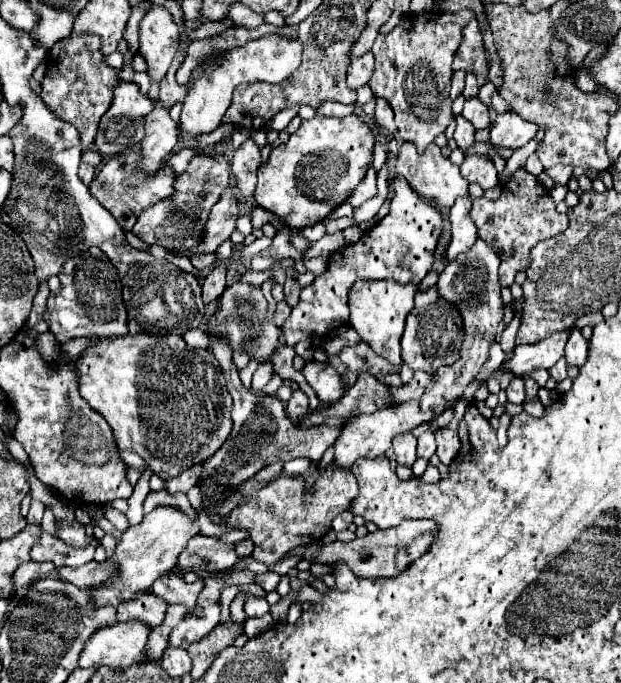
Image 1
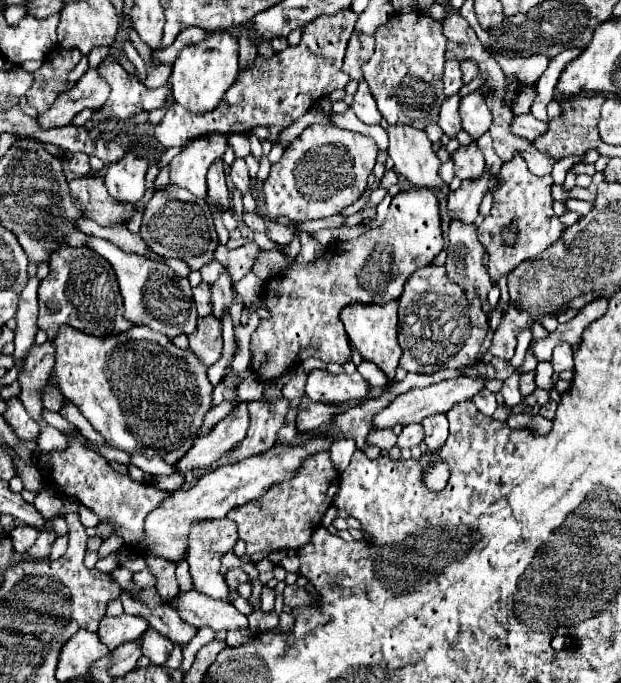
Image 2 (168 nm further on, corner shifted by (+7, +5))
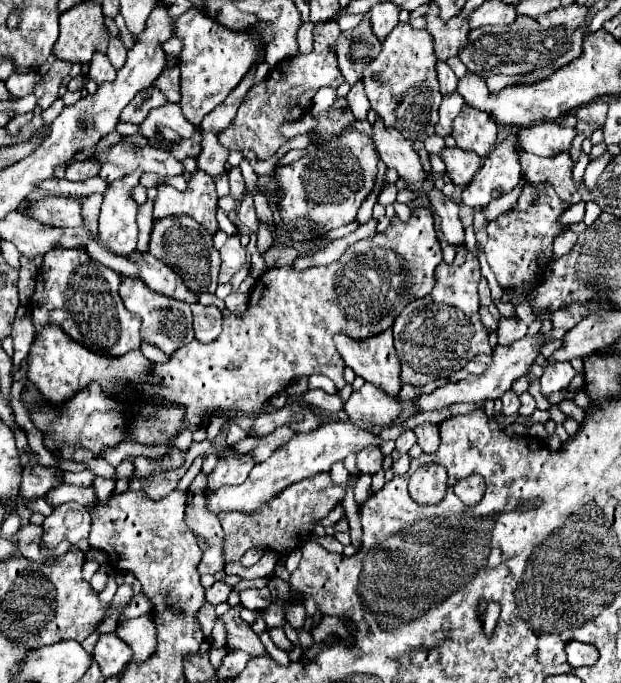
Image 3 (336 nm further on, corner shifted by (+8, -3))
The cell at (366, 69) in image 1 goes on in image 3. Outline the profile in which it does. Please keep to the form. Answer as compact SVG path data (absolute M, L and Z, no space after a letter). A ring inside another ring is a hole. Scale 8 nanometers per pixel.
M365 13L365 19L355 27L355 29L349 29L349 31L343 31L339 41L337 41L337 59L339 59L339 71L341 75L345 77L345 81L349 85L353 83L359 83L363 79L363 67L369 65L377 55L381 53L381 41L373 35L371 31L371 25L369 25L369 17Z

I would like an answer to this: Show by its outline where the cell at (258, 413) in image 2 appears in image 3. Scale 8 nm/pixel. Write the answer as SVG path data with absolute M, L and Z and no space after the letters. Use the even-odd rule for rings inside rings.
M221 455L213 473L209 475L209 489L215 491L223 485L239 485L251 471L251 467L255 465L253 455Z

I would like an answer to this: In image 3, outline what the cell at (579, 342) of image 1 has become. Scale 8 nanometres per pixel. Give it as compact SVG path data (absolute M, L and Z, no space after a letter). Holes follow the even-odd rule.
M559 361L547 363L545 373L541 377L541 393L549 395L553 391L561 391L571 383L573 377L575 377L575 369L571 367L571 363L559 363Z

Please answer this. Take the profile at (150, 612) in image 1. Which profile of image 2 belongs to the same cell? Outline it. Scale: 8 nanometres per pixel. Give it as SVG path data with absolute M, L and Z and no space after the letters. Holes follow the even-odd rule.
M120 615L120 617L104 617L98 627L98 637L102 643L114 651L118 645L126 641L136 641L146 631L146 619L136 615Z

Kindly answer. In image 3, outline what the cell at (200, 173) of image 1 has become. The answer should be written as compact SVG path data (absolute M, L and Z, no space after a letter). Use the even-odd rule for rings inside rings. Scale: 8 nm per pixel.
M189 215L157 219L157 223L153 223L153 231L151 231L149 253L153 257L161 259L163 263L167 263L177 275L181 275L181 279L189 287L189 291L215 293L221 257L219 257L219 251L213 247L213 235L209 235L209 231L199 227L199 223L195 219L189 219Z

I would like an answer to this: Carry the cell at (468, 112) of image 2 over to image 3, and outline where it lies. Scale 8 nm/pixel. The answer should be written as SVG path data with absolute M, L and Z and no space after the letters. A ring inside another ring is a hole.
M465 105L459 117L453 121L453 133L459 149L475 151L485 157L495 143L497 123L489 113L483 113L471 105Z

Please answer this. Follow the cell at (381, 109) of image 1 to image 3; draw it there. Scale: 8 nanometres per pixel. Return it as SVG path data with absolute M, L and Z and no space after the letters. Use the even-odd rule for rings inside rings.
M357 83L357 85L351 87L351 91L347 95L347 101L349 101L349 109L351 109L353 117L357 121L365 121L369 109L371 109L371 103L369 103L367 95L363 93L363 83Z

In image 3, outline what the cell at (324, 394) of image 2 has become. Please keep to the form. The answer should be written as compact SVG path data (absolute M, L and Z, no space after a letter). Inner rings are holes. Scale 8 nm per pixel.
M365 383L359 391L343 403L343 411L351 421L369 421L375 425L387 425L401 413L397 399L391 399L383 391L375 389L371 383Z

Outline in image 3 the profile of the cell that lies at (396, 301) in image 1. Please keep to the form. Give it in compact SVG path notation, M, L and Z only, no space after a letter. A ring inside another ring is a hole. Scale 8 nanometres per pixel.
M383 331L381 335L373 335L371 339L349 339L347 335L337 335L335 339L337 351L341 353L343 361L347 367L351 367L355 371L355 375L361 375L365 381L373 383L377 389L385 391L387 395L397 395L401 389L401 381L399 381L399 373L401 373L401 363L397 359L395 347L393 347L393 333Z

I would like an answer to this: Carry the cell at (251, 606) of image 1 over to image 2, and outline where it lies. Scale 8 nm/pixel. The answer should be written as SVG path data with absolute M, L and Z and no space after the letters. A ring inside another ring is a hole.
M230 519L224 521L198 521L192 525L190 529L190 537L188 537L188 565L190 565L190 573L194 579L194 587L198 587L200 593L206 593L214 599L224 599L228 601L228 585L224 581L224 575L220 575L220 557L226 555L228 551L234 549L238 535L236 535L236 527L234 523L230 523Z

